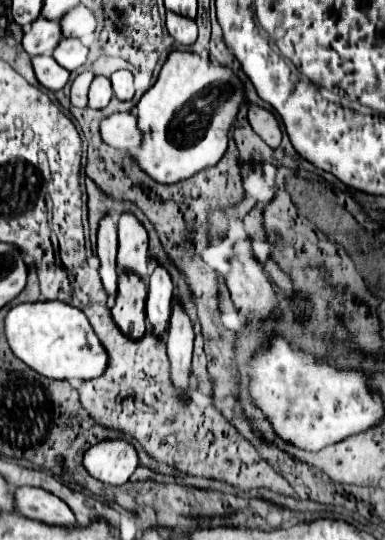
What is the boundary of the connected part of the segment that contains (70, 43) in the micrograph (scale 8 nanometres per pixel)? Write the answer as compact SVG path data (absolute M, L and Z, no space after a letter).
M64 39L54 49L54 59L68 71L78 71L86 63L88 49L80 43L80 39Z

